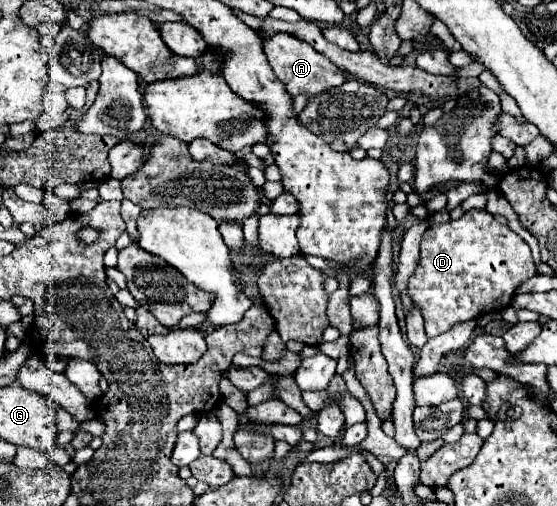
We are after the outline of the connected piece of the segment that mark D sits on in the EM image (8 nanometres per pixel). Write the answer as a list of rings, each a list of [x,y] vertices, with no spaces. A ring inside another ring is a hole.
[[[471,209],[457,221],[435,225],[425,231],[421,241],[421,261],[409,279],[407,291],[423,311],[427,337],[437,337],[449,331],[455,323],[471,321],[493,311],[501,313],[511,305],[511,297],[515,295],[517,287],[533,275],[537,275],[537,267],[533,263],[529,245],[507,225],[497,223],[497,219],[485,209]]]

